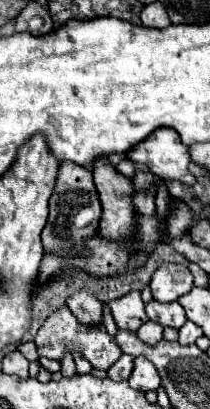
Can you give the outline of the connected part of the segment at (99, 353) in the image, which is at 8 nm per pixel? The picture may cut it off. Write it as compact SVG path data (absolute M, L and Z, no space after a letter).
M66 305L60 307L56 313L52 313L46 319L46 323L36 333L34 343L36 343L36 349L38 349L40 357L48 357L48 359L60 361L64 353L82 353L92 363L94 369L104 369L104 371L108 371L112 367L112 363L118 361L120 355L122 355L116 339L106 331L106 327L102 323L86 329L84 323L76 321L74 313Z

